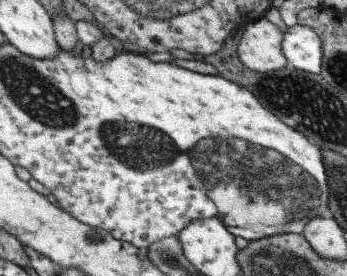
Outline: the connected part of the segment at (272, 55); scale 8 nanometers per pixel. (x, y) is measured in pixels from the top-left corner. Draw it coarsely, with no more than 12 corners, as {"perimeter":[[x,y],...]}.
{"perimeter":[[265,18],[236,44],[240,63],[258,73],[288,65],[282,34]]}

